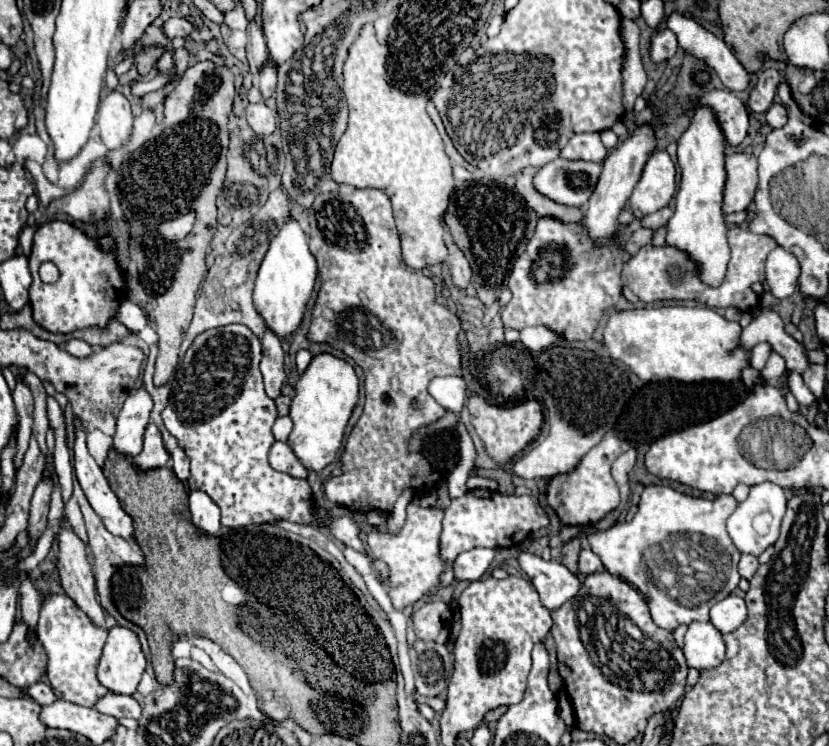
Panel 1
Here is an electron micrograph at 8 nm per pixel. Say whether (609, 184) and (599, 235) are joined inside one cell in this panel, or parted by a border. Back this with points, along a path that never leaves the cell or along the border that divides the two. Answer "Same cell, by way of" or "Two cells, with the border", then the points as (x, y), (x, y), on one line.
Same cell, by way of (608, 210)

